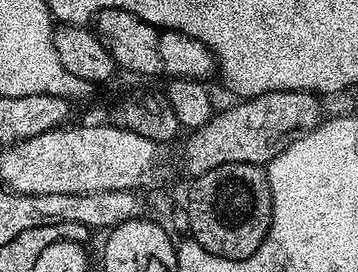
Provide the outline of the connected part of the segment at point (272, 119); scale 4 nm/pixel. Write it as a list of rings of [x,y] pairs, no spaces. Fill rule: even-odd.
[[[278,90],[249,96],[225,112],[217,111],[208,124],[189,131],[184,144],[184,168],[195,178],[230,162],[266,166],[291,143],[314,131],[322,121],[319,95],[298,90]]]

